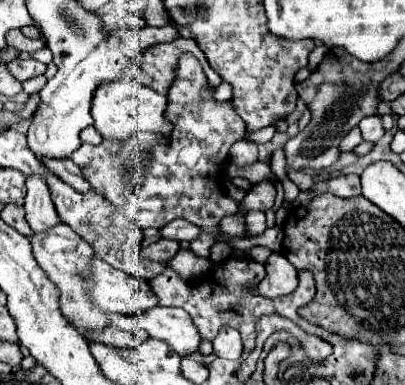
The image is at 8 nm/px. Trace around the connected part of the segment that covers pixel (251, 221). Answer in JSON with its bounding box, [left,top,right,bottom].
[245,210,267,237]

